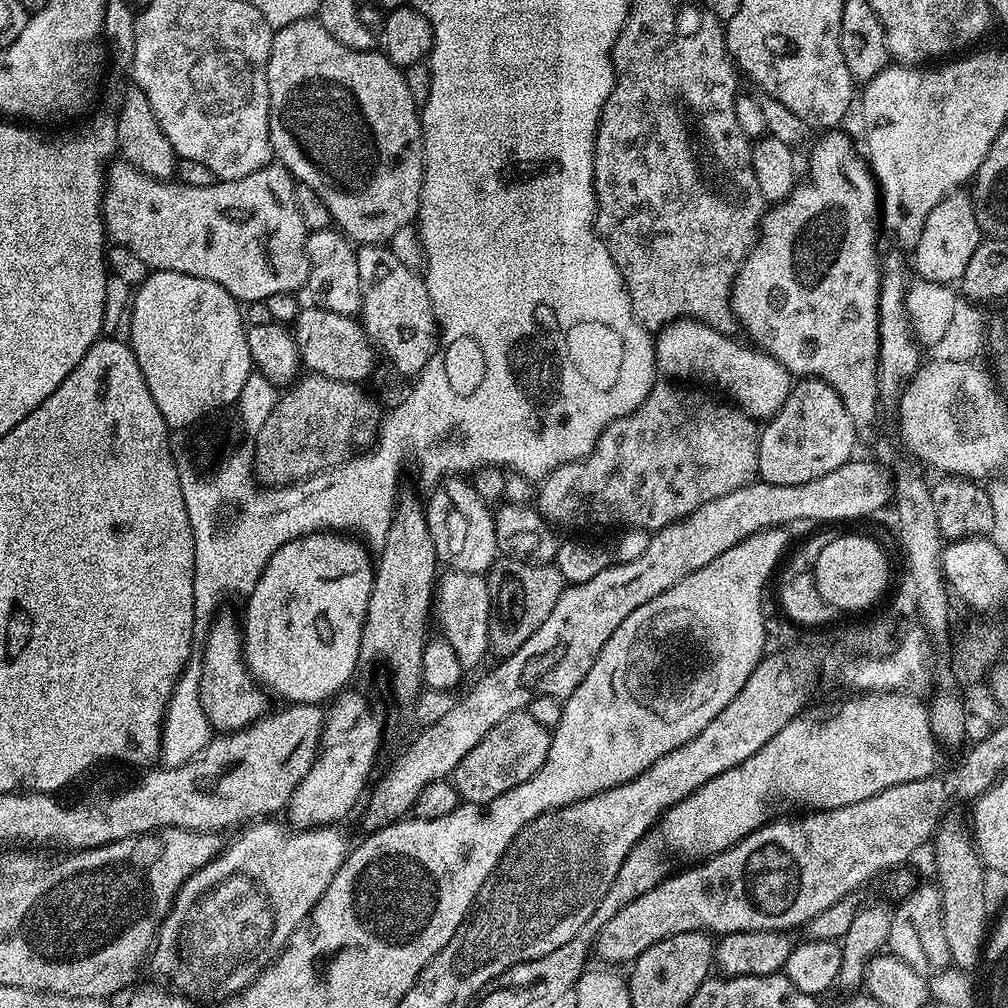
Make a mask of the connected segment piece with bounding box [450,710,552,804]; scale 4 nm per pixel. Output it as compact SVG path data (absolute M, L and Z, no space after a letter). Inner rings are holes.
M521 710L502 718L489 727L486 738L458 762L453 770L450 783L456 788L459 799L465 804L485 804L498 794L526 782L548 760L552 741L549 729L538 726L526 710Z

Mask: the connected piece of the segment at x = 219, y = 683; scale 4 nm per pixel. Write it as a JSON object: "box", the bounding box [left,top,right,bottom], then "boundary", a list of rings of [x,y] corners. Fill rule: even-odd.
{"box":[198,611,270,734],"boundary":[[[217,611],[212,617],[212,624],[208,627],[207,636],[203,637],[204,657],[198,660],[200,666],[200,701],[202,702],[202,710],[206,710],[206,718],[210,722],[210,726],[220,734],[229,732],[237,732],[243,728],[249,728],[256,720],[261,720],[269,711],[268,700],[270,696],[267,691],[248,671],[248,666],[244,662],[244,642],[242,639],[242,624],[232,612]]]}

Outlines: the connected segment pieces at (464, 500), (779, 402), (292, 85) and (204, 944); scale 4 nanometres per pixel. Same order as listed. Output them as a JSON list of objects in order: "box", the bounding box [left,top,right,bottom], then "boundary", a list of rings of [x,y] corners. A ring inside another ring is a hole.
[{"box":[426,474,498,573],"boundary":[[[460,474],[441,480],[431,492],[432,497],[426,500],[426,511],[437,561],[453,572],[487,573],[498,559],[493,509],[476,493],[471,479]]]},{"box":[655,317,794,422],"boundary":[[[688,317],[676,320],[660,329],[655,337],[657,371],[672,380],[716,386],[748,416],[766,422],[776,416],[789,397],[794,383],[791,373],[772,356],[732,339],[697,320]]]},{"box":[268,18,424,244],"boundary":[[[309,18],[290,22],[286,26],[275,29],[272,34],[272,49],[268,55],[268,129],[275,159],[287,168],[293,180],[310,186],[322,202],[326,202],[326,210],[330,210],[332,224],[348,237],[349,241],[361,244],[389,243],[391,236],[396,236],[408,223],[417,219],[420,211],[420,191],[424,181],[424,135],[420,129],[420,112],[418,105],[410,96],[409,87],[403,71],[391,64],[383,51],[373,50],[359,52],[342,46],[321,26],[319,20]]]},{"box":[161,822,350,997],"boundary":[[[252,822],[243,829],[244,832],[232,845],[225,847],[216,855],[206,866],[202,866],[190,878],[186,878],[186,882],[176,892],[176,899],[172,902],[172,909],[168,911],[168,917],[164,919],[161,928],[164,929],[164,948],[172,948],[172,952],[180,952],[180,948],[184,948],[184,956],[172,956],[172,960],[164,960],[164,978],[177,993],[188,997],[192,992],[208,992],[208,996],[212,996],[212,992],[216,992],[216,980],[227,981],[236,972],[239,964],[260,964],[267,965],[280,955],[284,947],[287,946],[288,940],[293,934],[301,928],[312,915],[314,906],[322,898],[322,894],[326,894],[326,886],[330,886],[330,882],[334,878],[334,874],[338,874],[338,870],[342,866],[342,862],[348,856],[350,851],[350,843],[339,831],[336,826],[325,826],[322,828],[301,828],[293,830],[291,827],[285,826],[283,823],[272,824],[276,822]],[[200,948],[204,948],[204,968],[200,968]]]}]

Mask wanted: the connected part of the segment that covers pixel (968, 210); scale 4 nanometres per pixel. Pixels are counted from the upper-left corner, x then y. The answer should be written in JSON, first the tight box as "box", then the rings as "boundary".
{"box":[914,190,982,286],"boundary":[[[957,190],[950,195],[944,196],[942,202],[930,212],[930,218],[926,218],[926,226],[922,230],[922,238],[918,238],[914,255],[914,272],[924,280],[929,280],[932,286],[952,286],[964,277],[966,265],[970,263],[970,257],[974,250],[982,242],[982,233],[976,221],[976,211],[972,205],[971,195],[967,191]]]}

